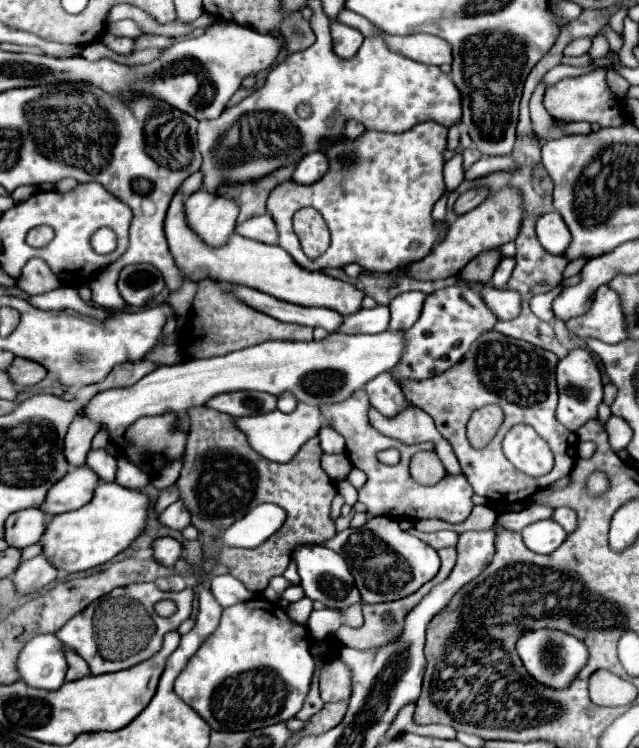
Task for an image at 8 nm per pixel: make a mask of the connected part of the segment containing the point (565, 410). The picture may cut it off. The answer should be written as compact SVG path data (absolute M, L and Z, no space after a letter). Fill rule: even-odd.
M578 348L578 350L572 350L566 358L562 358L558 362L556 380L558 380L558 394L560 394L556 418L566 428L578 430L584 422L588 422L590 418L596 416L598 404L602 402L602 376L600 376L600 370L598 370L596 362L592 360L592 356L588 352Z

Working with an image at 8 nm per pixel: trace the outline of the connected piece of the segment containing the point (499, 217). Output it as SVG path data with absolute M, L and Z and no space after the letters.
M504 188L494 196L486 198L474 210L458 216L450 228L446 238L428 252L426 258L416 260L402 268L402 274L414 280L444 280L456 276L474 256L482 254L484 250L498 250L502 244L512 242L518 234L522 222L522 196L514 188Z

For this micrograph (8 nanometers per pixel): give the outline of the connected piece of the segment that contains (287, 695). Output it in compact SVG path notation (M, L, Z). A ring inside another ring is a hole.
M252 598L242 604L224 608L218 628L196 650L198 658L192 660L190 668L186 664L186 668L180 672L180 676L174 682L174 690L210 724L212 730L240 732L272 726L288 718L294 718L296 712L302 708L314 672L314 660L308 650L310 636L304 626L294 624L278 604L266 602L264 598ZM194 672L198 672L198 688L190 686Z

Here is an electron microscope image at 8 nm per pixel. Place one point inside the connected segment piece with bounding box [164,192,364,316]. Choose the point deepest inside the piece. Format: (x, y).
(266, 268)

